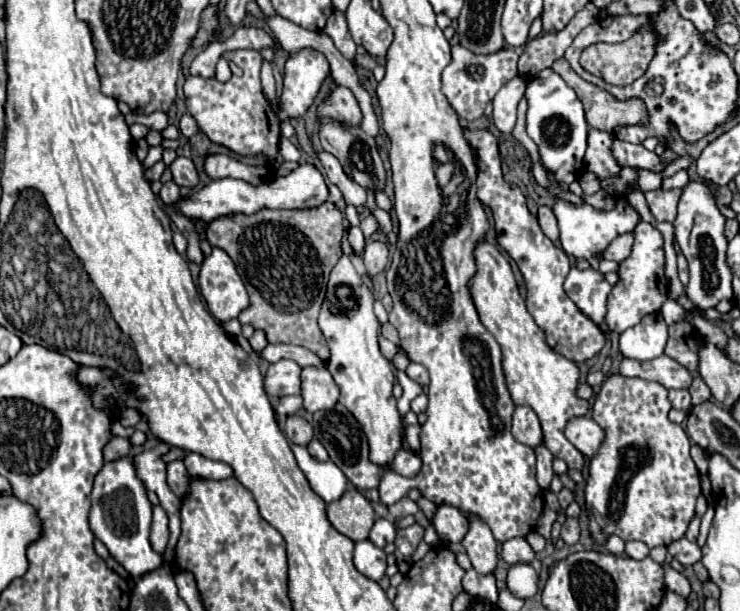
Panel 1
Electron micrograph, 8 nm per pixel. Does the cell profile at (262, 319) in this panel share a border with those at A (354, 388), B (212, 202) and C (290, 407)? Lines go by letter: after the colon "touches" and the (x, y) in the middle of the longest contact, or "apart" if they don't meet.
A: touches (320, 309)
B: touches (268, 208)
C: apart

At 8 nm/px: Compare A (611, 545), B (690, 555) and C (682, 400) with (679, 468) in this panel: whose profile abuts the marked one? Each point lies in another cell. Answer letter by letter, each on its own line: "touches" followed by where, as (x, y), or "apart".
A: touches (613, 534)
B: touches (676, 540)
C: touches (668, 399)

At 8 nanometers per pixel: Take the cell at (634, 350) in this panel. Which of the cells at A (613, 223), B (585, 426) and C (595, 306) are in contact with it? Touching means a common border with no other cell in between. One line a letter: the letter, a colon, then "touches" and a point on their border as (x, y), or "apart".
A: apart
B: apart
C: apart

